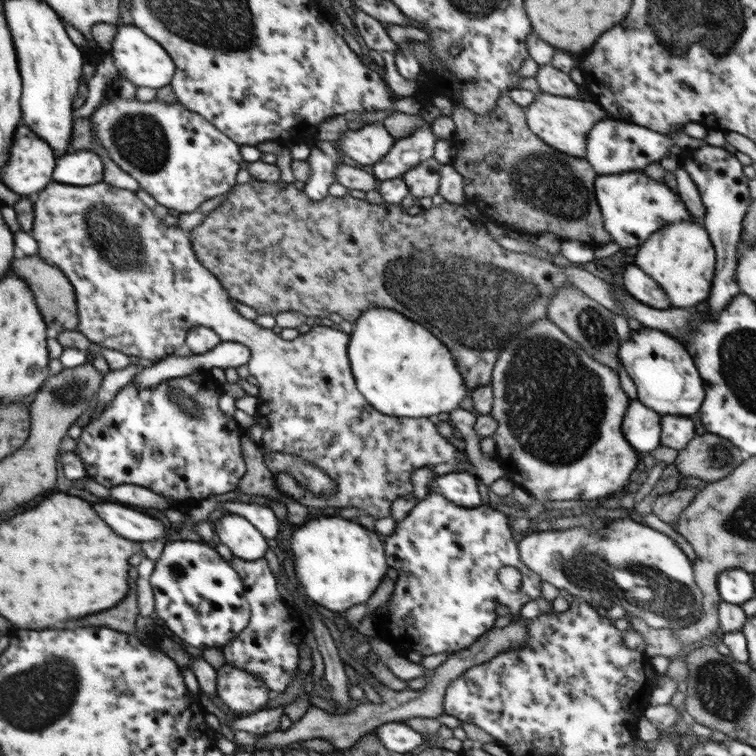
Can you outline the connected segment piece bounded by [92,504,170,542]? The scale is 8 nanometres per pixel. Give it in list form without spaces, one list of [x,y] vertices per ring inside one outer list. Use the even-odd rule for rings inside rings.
[[[92,504],[92,508],[96,510],[96,514],[122,538],[130,538],[136,542],[148,542],[148,540],[156,540],[156,538],[168,538],[167,527],[146,516],[140,514],[136,510],[124,508],[125,505],[120,504]]]

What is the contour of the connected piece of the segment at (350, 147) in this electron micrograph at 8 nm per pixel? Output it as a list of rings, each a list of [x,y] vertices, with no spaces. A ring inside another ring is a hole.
[[[383,122],[368,123],[359,130],[348,130],[346,133],[340,134],[340,136],[343,136],[343,138],[336,142],[339,151],[344,152],[344,155],[363,166],[374,166],[381,162],[382,158],[395,146],[395,139],[386,131]]]

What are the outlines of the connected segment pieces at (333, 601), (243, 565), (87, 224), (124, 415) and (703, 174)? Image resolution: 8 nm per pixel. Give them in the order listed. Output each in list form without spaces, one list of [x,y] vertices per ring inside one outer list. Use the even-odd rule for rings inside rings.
[[[318,516],[318,518],[310,519],[310,522],[306,521],[302,528],[292,532],[290,548],[296,558],[296,576],[302,584],[302,588],[306,590],[306,594],[314,602],[318,602],[316,605],[319,608],[330,608],[340,614],[348,611],[354,604],[366,602],[372,596],[372,592],[376,590],[376,586],[380,584],[382,576],[390,568],[387,558],[384,558],[384,544],[378,538],[378,534],[344,518]]]
[[[233,556],[229,563],[242,579],[245,598],[251,609],[251,618],[249,626],[222,648],[226,664],[260,675],[273,695],[284,692],[293,680],[292,675],[298,672],[299,649],[310,630],[302,623],[298,610],[280,597],[277,590],[278,580],[266,559],[245,561]]]
[[[53,181],[52,184],[47,185],[48,190],[44,190],[33,198],[34,207],[34,220],[31,236],[34,237],[38,244],[38,254],[40,259],[43,259],[47,264],[58,268],[64,276],[68,278],[72,284],[77,300],[77,318],[78,324],[76,325],[76,332],[84,334],[91,343],[98,344],[104,349],[111,348],[123,352],[127,356],[137,356],[141,360],[156,360],[163,358],[167,355],[172,355],[181,346],[185,345],[185,338],[191,328],[204,326],[212,329],[221,341],[235,342],[243,344],[250,349],[251,357],[247,362],[249,373],[256,377],[258,380],[259,392],[257,398],[259,399],[258,408],[254,415],[254,420],[262,427],[263,435],[260,440],[260,448],[264,453],[266,451],[281,452],[292,454],[296,458],[308,460],[314,466],[318,466],[324,474],[328,474],[334,482],[336,482],[336,490],[324,495],[318,495],[315,484],[307,484],[302,487],[298,481],[293,480],[292,475],[286,472],[280,472],[275,475],[275,484],[279,490],[291,497],[292,499],[300,502],[308,508],[326,508],[326,506],[334,506],[334,508],[348,508],[348,506],[355,506],[374,519],[386,518],[392,516],[392,503],[400,498],[405,497],[413,492],[412,481],[410,476],[418,468],[428,465],[436,464],[450,464],[450,466],[468,466],[467,472],[474,473],[474,464],[468,458],[465,451],[458,451],[448,438],[440,435],[436,429],[436,421],[431,418],[398,418],[388,416],[378,412],[372,405],[364,399],[364,396],[357,389],[354,375],[352,374],[350,360],[348,358],[348,341],[350,341],[349,334],[345,333],[338,327],[326,327],[322,324],[316,324],[309,332],[298,335],[293,340],[284,340],[280,337],[277,329],[263,328],[255,321],[250,320],[238,313],[236,306],[232,303],[233,298],[228,295],[228,291],[222,286],[220,280],[209,273],[209,271],[198,261],[192,243],[190,242],[189,233],[182,230],[178,225],[166,226],[164,221],[154,215],[151,208],[148,208],[135,192],[130,190],[121,190],[114,188],[110,184],[100,182],[92,186],[72,186],[68,184],[58,183]]]
[[[203,369],[182,378],[164,381],[148,390],[140,390],[130,382],[116,392],[114,400],[106,405],[106,410],[102,410],[96,418],[86,420],[73,452],[79,454],[84,461],[86,476],[109,489],[119,484],[136,484],[154,490],[156,494],[162,494],[166,498],[174,498],[181,504],[193,504],[210,496],[232,492],[246,472],[246,461],[240,443],[242,427],[235,419],[226,417],[219,408],[222,392],[221,384],[212,378],[210,371]],[[174,388],[180,388],[182,394],[186,394],[202,410],[200,415],[194,417],[182,411],[181,406],[171,398]]]
[[[704,145],[694,149],[692,156],[682,162],[682,168],[690,174],[690,179],[696,184],[701,200],[704,203],[706,214],[703,227],[708,231],[711,243],[716,252],[716,268],[710,296],[708,297],[708,310],[699,315],[706,318],[716,318],[728,302],[740,294],[740,285],[736,283],[736,270],[738,267],[737,246],[741,240],[743,220],[748,206],[752,202],[749,192],[749,179],[743,171],[743,164],[735,155],[727,152],[723,147]]]

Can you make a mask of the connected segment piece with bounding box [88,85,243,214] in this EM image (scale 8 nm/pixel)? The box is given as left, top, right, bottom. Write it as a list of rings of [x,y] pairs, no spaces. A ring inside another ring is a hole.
[[[112,85],[103,96],[100,105],[88,118],[93,130],[93,141],[100,142],[112,162],[133,176],[140,188],[172,213],[198,211],[198,206],[228,193],[237,185],[236,174],[241,170],[240,162],[243,160],[239,154],[239,145],[220,133],[202,115],[186,109],[180,102],[165,103],[156,98],[149,102],[136,98],[125,99]]]

